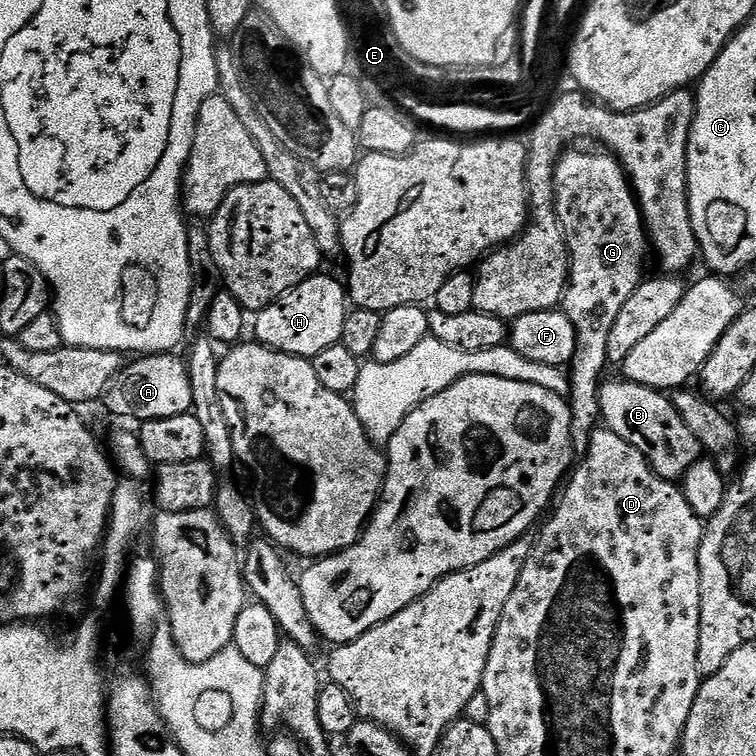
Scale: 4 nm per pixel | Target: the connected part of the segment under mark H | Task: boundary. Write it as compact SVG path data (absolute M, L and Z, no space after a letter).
M317 274L270 302L261 312L255 313L256 336L259 343L291 356L311 358L322 354L326 346L340 343L342 322L350 310L350 297L345 285L332 276Z

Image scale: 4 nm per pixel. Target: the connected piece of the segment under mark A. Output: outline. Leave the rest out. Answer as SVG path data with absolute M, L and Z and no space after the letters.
M172 352L144 354L125 363L110 382L107 392L102 397L105 404L116 416L125 416L128 420L143 422L158 418L187 416L192 411L192 391L188 366Z

